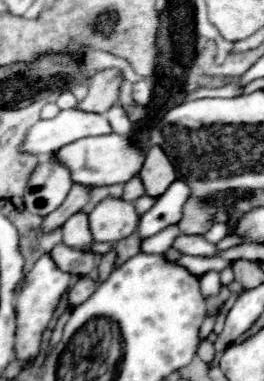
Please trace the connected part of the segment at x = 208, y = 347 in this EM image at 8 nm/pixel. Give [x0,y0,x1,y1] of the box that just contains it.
[198,339,216,363]

